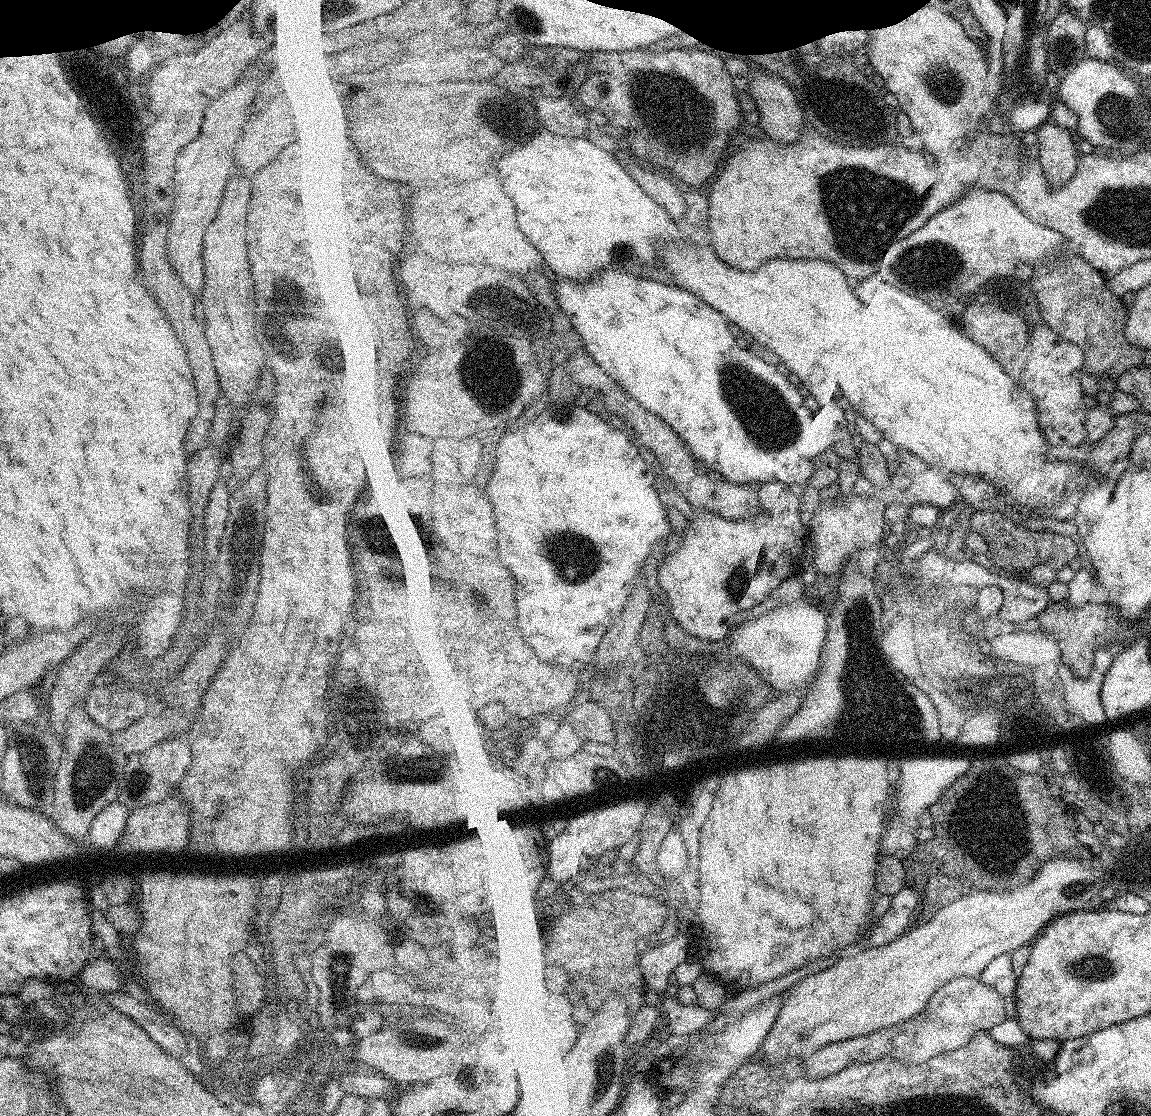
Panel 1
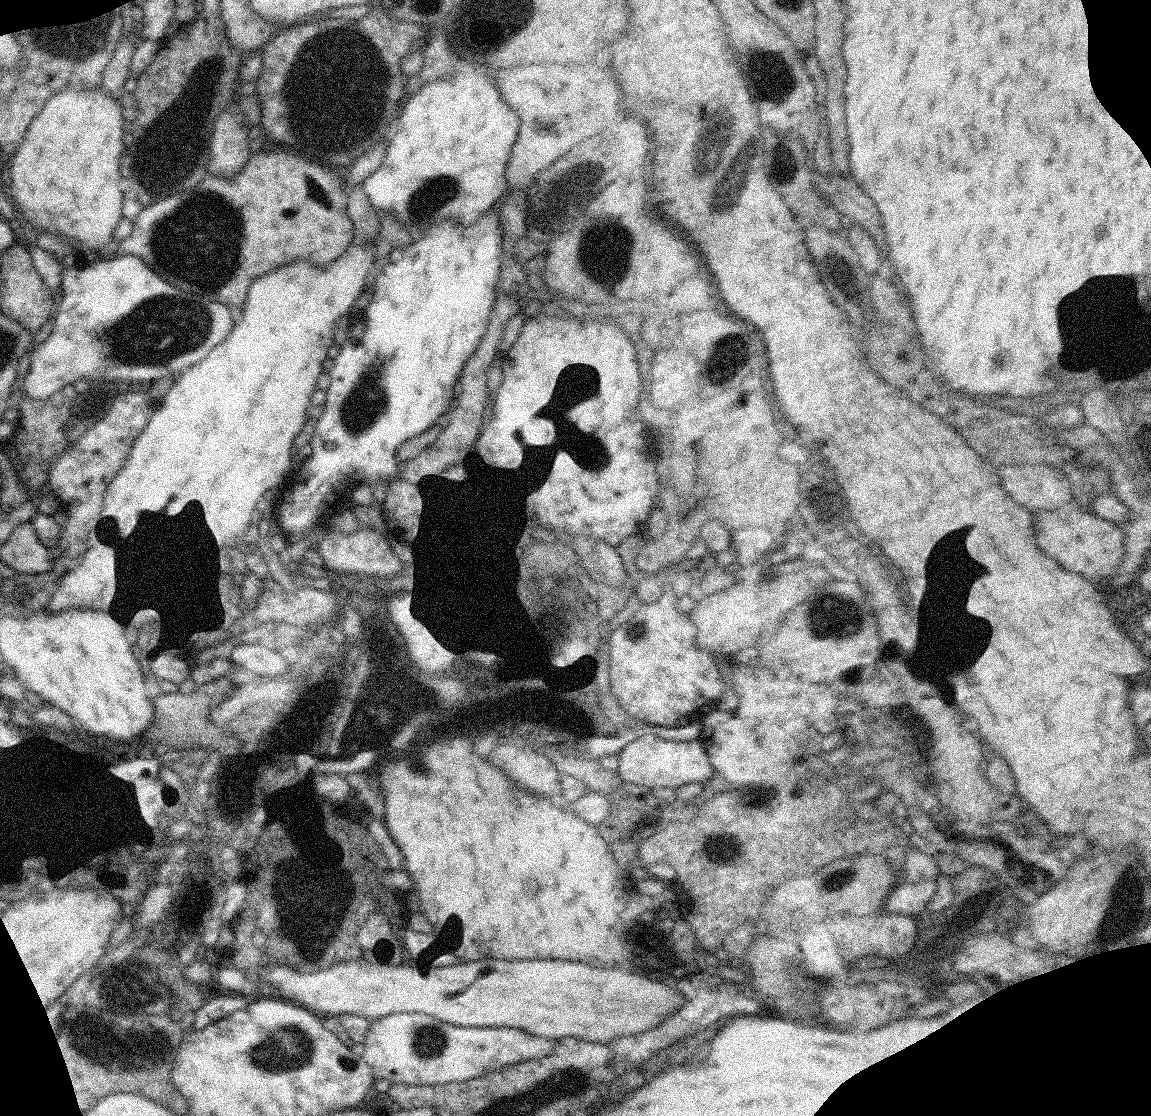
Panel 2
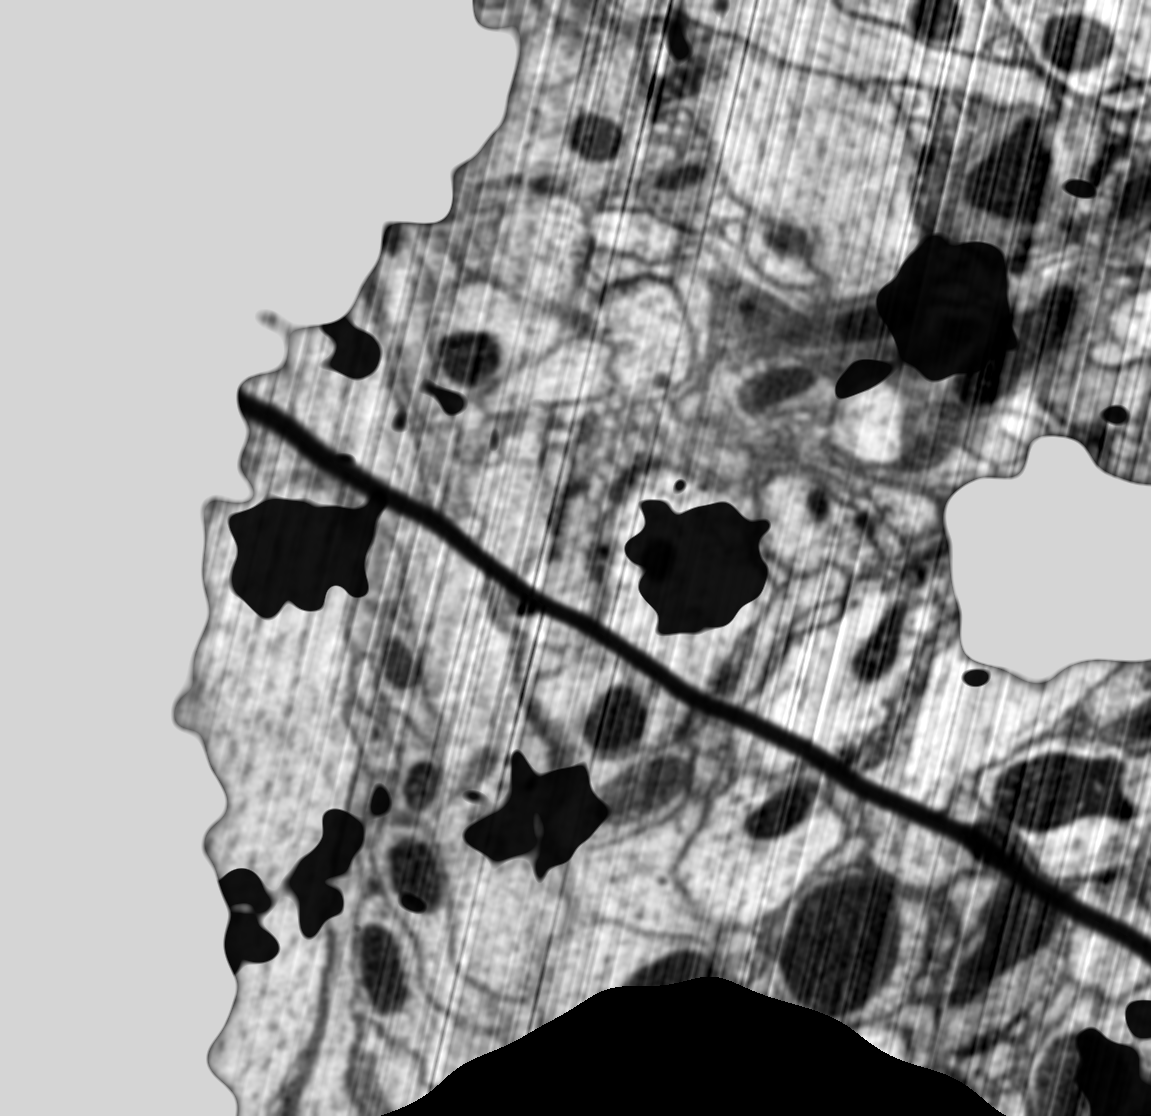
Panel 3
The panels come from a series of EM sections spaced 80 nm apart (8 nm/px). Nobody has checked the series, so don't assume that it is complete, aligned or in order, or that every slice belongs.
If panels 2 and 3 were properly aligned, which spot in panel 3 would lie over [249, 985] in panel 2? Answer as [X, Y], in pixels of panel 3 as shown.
[1094, 113]

